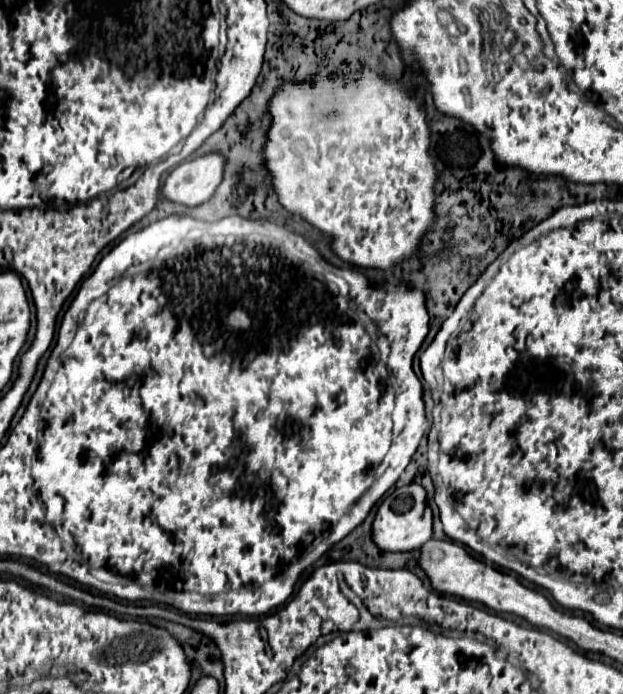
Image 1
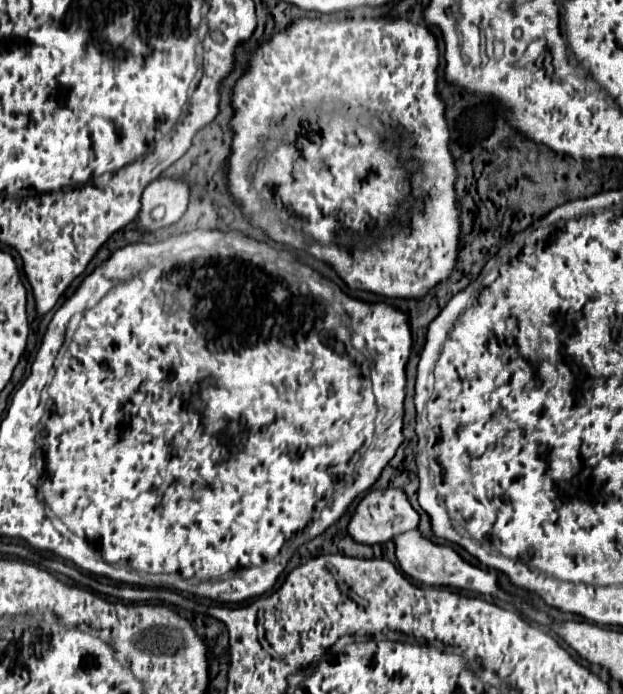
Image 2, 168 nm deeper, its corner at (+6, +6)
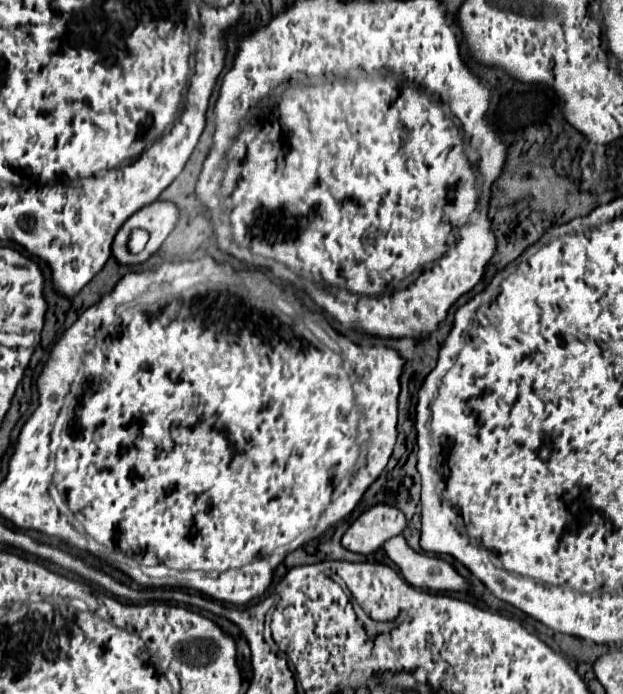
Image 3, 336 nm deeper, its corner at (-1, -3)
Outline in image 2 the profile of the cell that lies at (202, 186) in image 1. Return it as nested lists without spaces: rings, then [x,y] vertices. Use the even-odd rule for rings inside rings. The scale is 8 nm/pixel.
[[[157,178],[153,180],[141,198],[141,210],[137,216],[137,230],[139,232],[155,232],[177,222],[189,204],[189,186],[183,180],[173,178]],[[155,206],[165,208],[165,216],[161,222],[151,222],[149,212]]]

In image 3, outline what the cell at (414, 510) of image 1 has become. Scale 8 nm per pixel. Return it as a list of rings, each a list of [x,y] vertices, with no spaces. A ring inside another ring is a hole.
[[[378,503],[364,511],[344,533],[342,545],[354,553],[374,553],[388,539],[402,535],[408,527],[408,519],[398,507]]]

